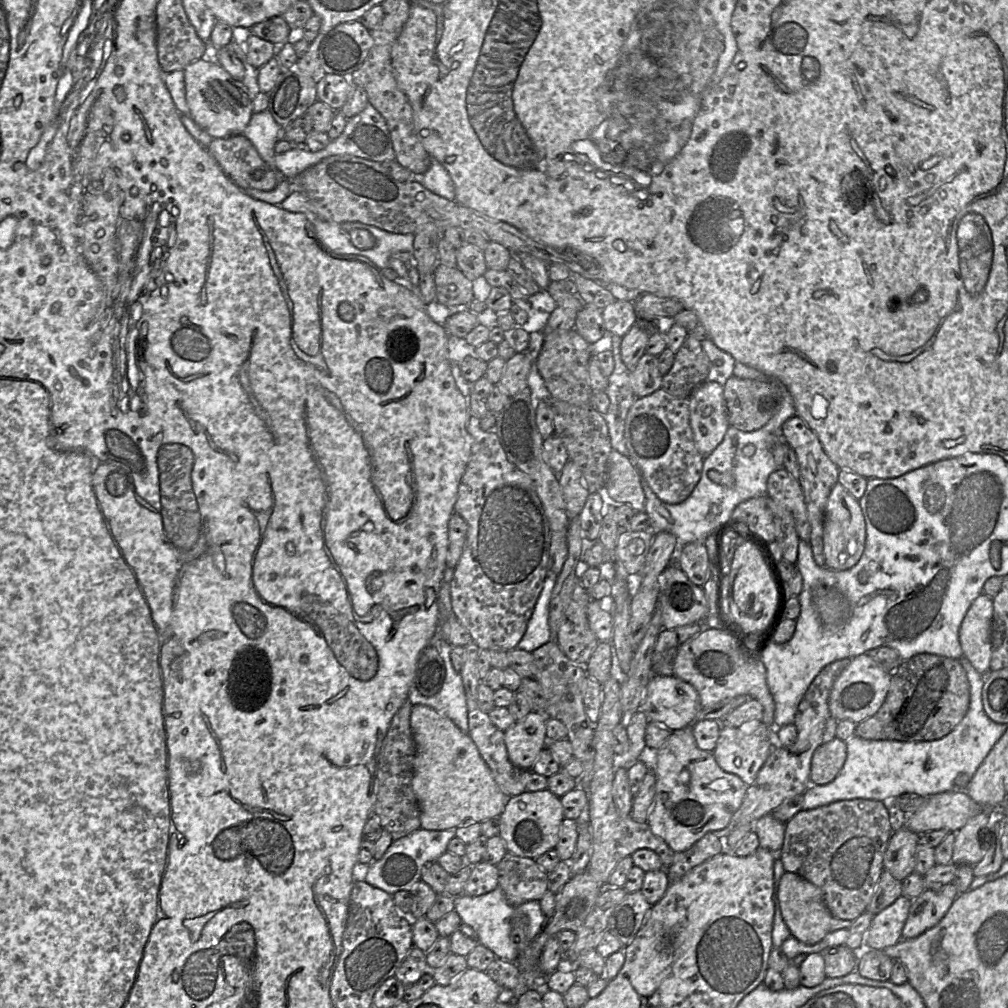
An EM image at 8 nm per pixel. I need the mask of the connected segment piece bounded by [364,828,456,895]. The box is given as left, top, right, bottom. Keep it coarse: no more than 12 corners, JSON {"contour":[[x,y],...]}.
{"contour":[[419,828],[369,864],[365,882],[411,891],[456,829]]}

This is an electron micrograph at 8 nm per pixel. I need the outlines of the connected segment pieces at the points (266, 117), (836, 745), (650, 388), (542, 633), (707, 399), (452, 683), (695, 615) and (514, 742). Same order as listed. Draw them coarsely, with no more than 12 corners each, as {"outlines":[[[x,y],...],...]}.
{"outlines":[[[268,109],[253,113],[243,130],[260,157],[273,166],[284,139]],[[844,740],[816,748],[810,784],[835,779],[847,757]],[[645,353],[630,375],[637,398],[662,388],[658,357]],[[557,576],[546,577],[516,647],[533,652],[551,640],[549,604]],[[706,381],[687,401],[705,457],[730,426],[723,386]],[[437,638],[445,679],[434,696],[413,685],[407,700],[451,719],[468,733],[468,710],[461,675],[453,668],[452,645]],[[672,563],[659,576],[665,629],[709,613],[703,587]],[[532,710],[504,731],[508,757],[531,770],[546,748],[546,719]]]}

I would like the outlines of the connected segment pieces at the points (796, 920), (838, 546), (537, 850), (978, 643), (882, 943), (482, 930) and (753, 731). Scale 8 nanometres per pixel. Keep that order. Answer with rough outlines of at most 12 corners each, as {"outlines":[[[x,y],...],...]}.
{"outlines":[[[785,872],[778,900],[791,936],[807,945],[829,932],[819,887]],[[837,482],[825,507],[825,566],[852,568],[866,526],[859,502]],[[547,788],[508,799],[499,836],[536,859],[554,849],[564,819]],[[980,594],[959,629],[964,657],[990,671],[993,599]],[[900,896],[874,915],[865,949],[884,950],[902,938],[913,900]],[[500,887],[459,895],[454,910],[497,958],[516,963],[511,919],[531,941],[546,918],[539,901],[512,906]],[[761,720],[722,726],[713,750],[751,785],[776,742]]]}

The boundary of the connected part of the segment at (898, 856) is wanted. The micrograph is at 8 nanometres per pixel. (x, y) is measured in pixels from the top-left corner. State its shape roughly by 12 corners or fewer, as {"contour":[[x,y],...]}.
{"contour":[[893,832],[884,870],[903,882],[915,870],[920,835]]}

